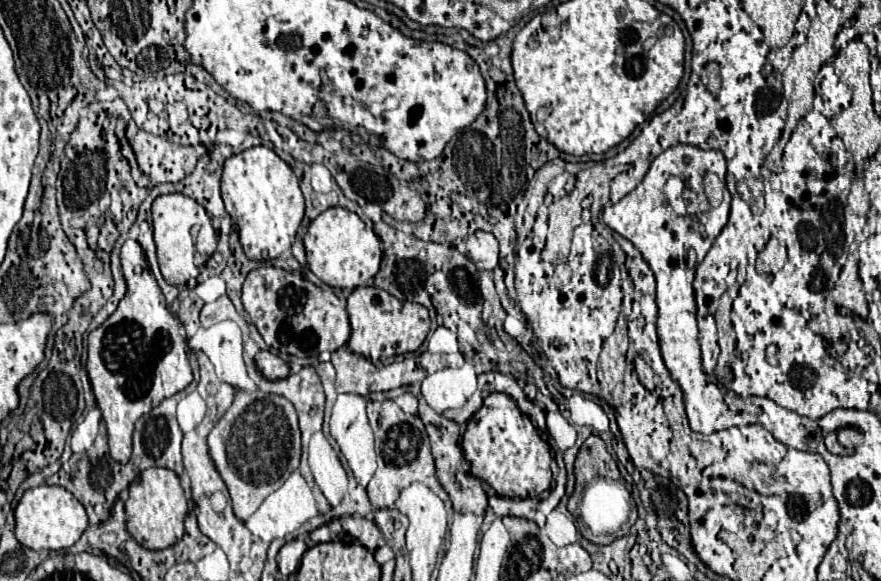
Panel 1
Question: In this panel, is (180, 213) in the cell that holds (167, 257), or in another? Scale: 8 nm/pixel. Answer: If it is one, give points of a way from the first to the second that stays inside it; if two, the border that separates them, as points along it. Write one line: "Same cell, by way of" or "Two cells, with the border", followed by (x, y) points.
Same cell, by way of (176, 235)

